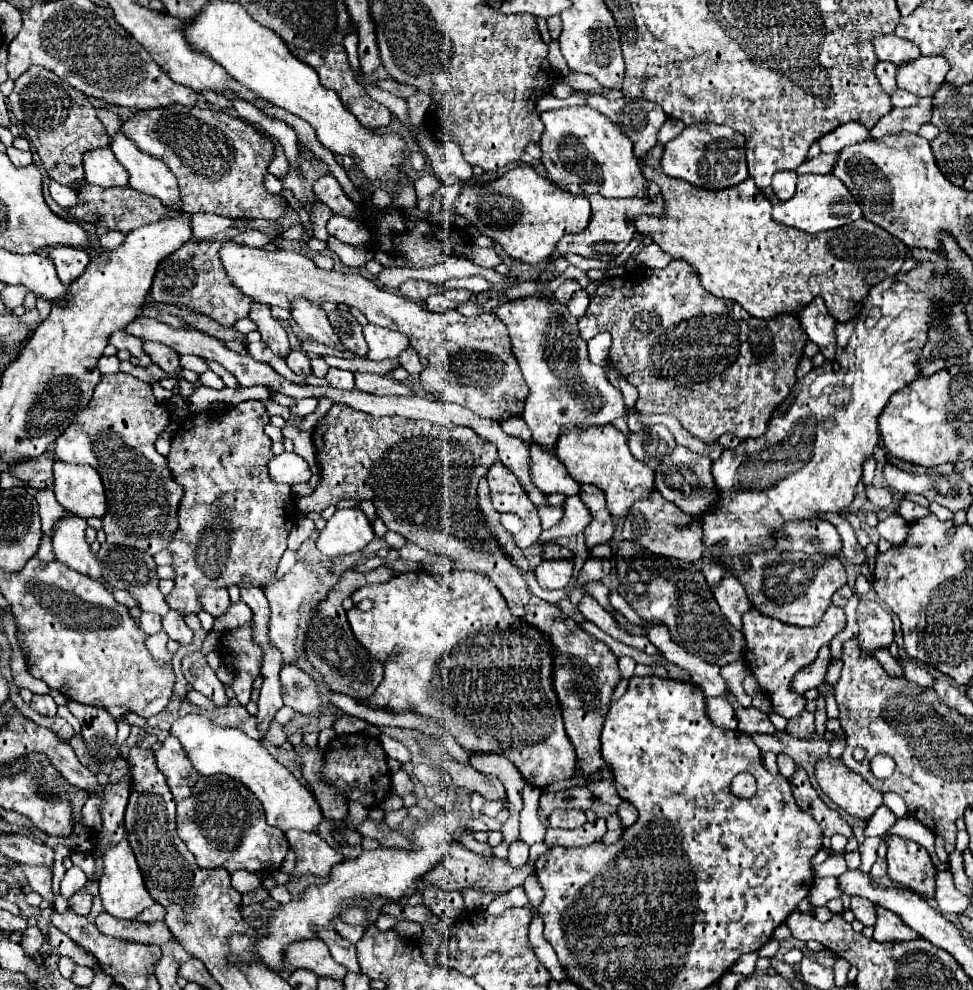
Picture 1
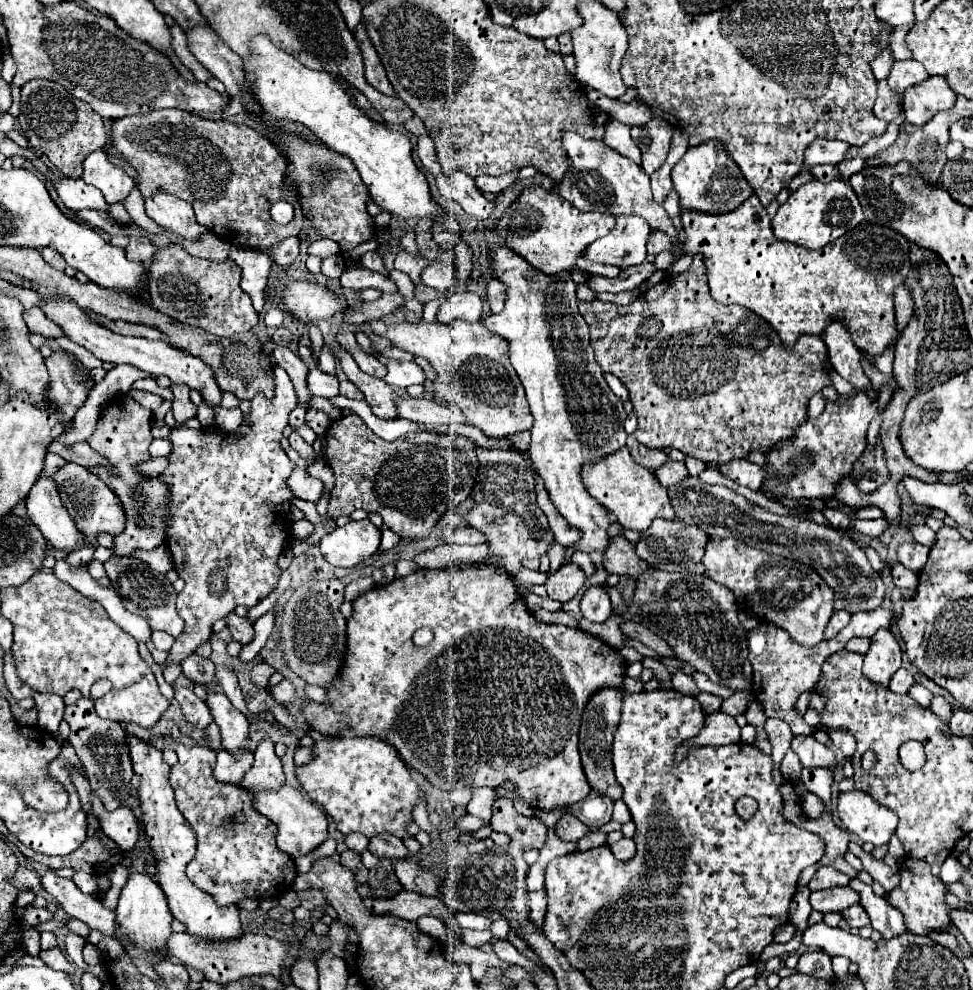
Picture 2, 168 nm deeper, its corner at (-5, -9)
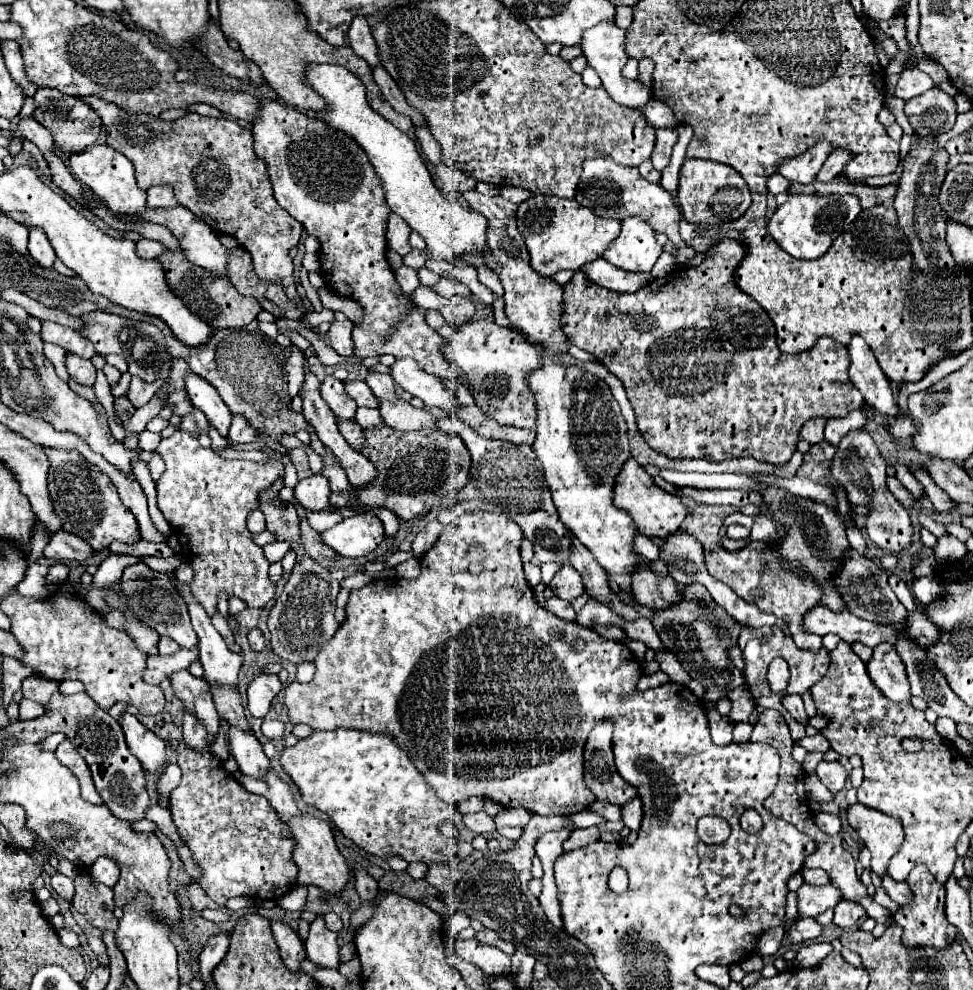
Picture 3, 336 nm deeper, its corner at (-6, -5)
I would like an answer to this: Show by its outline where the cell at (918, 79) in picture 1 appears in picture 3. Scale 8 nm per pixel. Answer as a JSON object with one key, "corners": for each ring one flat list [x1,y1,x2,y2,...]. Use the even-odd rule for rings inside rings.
{"corners":[[933,87,927,93,905,101,905,115,915,133,923,139,929,139,951,131,957,111,953,97,939,87]]}

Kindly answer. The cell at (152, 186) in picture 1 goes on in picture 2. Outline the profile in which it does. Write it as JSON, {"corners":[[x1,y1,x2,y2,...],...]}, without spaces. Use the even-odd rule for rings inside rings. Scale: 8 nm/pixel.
{"corners":[[156,191,144,199,144,205,148,217,186,239,198,239,206,231,204,225,196,223,192,205,184,199,176,199,170,191]]}

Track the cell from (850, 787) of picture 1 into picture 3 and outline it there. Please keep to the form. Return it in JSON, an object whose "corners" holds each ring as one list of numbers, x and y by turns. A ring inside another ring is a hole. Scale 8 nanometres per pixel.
{"corners":[[861,803,849,807,847,819,855,833,861,837,863,845,871,851,871,871,879,877,885,877,889,859,901,849,903,843,901,823]]}

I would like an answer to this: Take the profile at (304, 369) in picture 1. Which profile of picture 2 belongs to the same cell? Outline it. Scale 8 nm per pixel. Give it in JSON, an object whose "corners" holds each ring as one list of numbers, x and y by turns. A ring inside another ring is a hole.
{"corners":[[310,369,308,371,308,389,312,395,330,399,330,397,338,395,338,379,322,373,320,369]]}

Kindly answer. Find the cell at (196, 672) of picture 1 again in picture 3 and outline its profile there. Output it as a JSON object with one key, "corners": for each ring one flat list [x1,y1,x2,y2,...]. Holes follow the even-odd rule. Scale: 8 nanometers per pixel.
{"corners":[[231,727,231,751,233,759,237,761,243,775,249,775,253,779,263,779,265,771,269,771,269,759,263,753,261,743,255,735,249,735,237,727]]}

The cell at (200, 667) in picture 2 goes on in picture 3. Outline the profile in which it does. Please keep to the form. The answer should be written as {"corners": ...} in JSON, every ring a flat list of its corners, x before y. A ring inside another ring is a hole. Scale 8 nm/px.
{"corners":[[211,685,211,691,213,691,213,699,219,711,219,717,225,719,229,725,245,727,247,731,251,731,251,725,243,713,239,691,233,687,221,687,221,685]]}

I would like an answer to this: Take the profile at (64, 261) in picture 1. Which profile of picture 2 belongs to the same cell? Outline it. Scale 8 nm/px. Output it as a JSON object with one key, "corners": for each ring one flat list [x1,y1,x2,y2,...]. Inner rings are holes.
{"corners":[[46,247,46,249,42,249,40,253,44,255,44,259,46,259,48,263,52,263,52,265,54,265,56,269,60,269,60,271,64,271,64,273,66,273,68,277,74,277,74,275,78,273,78,271,76,271,74,267,70,269,70,267,68,267,68,263,64,263,64,257,62,257,62,255,58,253,58,251,54,251,54,249,48,249,48,247]]}

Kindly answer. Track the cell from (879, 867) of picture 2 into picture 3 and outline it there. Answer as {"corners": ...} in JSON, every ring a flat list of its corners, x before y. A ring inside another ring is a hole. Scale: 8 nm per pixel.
{"corners":[[889,875,883,877,883,889,887,891,887,895,897,901,899,905,907,905,913,901,913,893,909,891,909,885,907,883,897,883,893,881]]}

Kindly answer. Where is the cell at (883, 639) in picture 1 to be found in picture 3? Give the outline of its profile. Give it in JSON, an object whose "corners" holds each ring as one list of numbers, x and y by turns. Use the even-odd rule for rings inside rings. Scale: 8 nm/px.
{"corners":[[881,643,875,647,875,653,867,663,867,671,871,681,879,687,879,691,887,699,895,703,911,699,905,665,897,657,897,651,893,649,891,643]]}

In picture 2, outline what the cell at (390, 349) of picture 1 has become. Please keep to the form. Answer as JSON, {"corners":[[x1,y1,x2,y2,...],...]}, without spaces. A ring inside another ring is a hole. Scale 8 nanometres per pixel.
{"corners":[[388,359,386,369,388,369,388,373,384,379,394,389,406,389,408,385,426,381,424,371,416,363,398,363,396,359]]}

